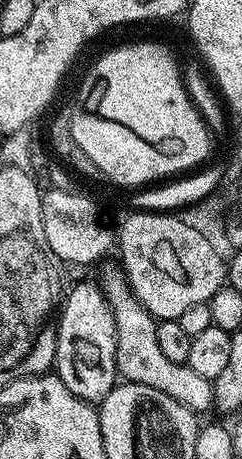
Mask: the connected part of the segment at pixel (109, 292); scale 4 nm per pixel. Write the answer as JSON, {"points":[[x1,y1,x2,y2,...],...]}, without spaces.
{"points":[[122,268,107,269,103,273,101,288,115,320,115,368,124,382,132,385,153,387,153,391,161,391,161,395,169,395,169,399,177,399,192,413,202,415,213,405,213,382,197,375,187,364,172,363,157,344,157,321,149,311,133,295]]}

